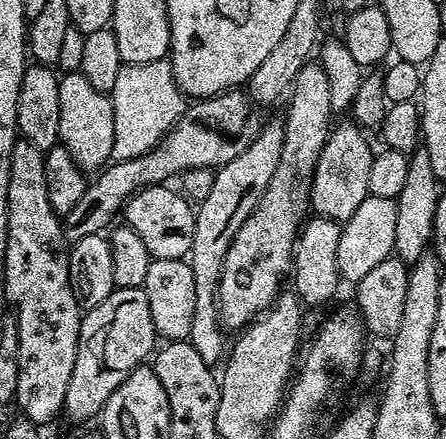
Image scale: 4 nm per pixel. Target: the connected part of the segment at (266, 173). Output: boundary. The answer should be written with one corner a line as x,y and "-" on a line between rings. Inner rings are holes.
267,121
247,150
240,152
236,160
228,160
228,164
217,167
211,191
196,206
194,239
188,255
192,276
196,276
196,312
192,316
192,332
188,341
211,364
221,363
228,350
227,335
218,316
218,281
224,268
224,258
228,256
230,245
240,232
244,220
248,220
264,196
272,174
276,172
276,164
280,164
285,127
285,121

